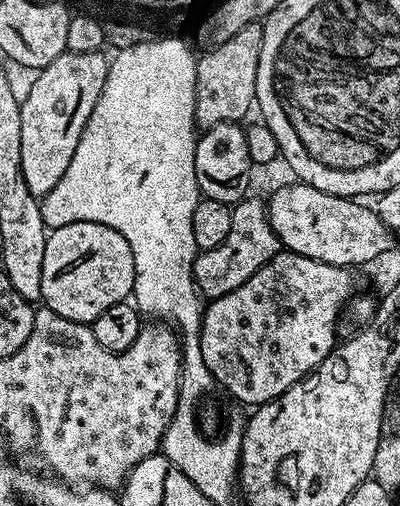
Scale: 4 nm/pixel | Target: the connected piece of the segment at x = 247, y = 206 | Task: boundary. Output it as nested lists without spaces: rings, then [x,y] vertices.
[[[249,196],[231,206],[230,235],[218,247],[197,252],[194,259],[194,283],[201,298],[213,299],[241,287],[264,264],[270,263],[282,246],[268,218],[268,206],[261,198]]]

